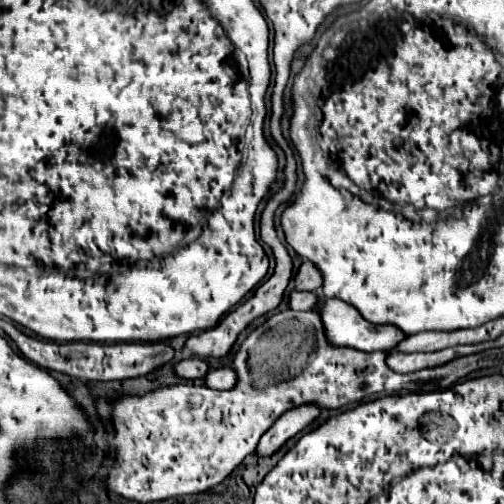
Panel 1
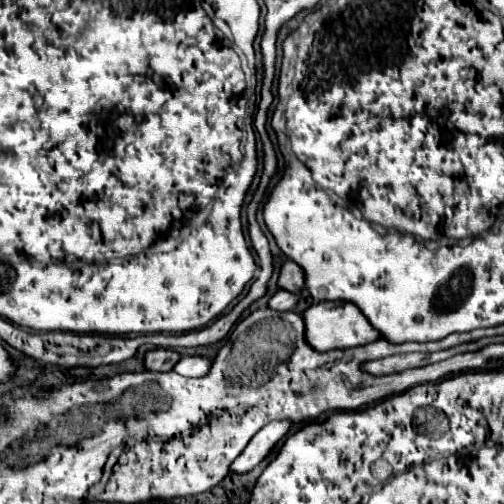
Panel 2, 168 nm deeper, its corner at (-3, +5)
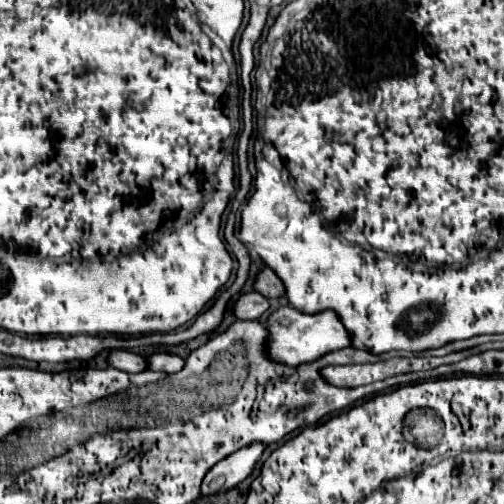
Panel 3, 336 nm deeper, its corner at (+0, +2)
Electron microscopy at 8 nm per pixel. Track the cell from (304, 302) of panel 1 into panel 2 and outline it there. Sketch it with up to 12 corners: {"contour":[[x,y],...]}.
{"contour":[[278,290],[270,298],[270,308],[292,310],[300,296]]}

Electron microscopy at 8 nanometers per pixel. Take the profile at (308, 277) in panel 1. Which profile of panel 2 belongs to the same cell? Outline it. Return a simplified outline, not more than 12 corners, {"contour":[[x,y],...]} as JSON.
{"contour":[[284,262],[278,284],[284,290],[304,288],[304,270]]}

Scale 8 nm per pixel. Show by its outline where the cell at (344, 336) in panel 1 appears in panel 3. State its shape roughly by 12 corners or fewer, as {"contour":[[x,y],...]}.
{"contour":[[331,309],[269,315],[267,357],[289,367],[351,345]]}

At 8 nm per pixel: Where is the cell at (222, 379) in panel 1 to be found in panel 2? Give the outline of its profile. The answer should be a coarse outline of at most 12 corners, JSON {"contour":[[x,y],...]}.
{"contour":[[184,356],[174,372],[188,378],[208,376],[212,362],[202,356]]}

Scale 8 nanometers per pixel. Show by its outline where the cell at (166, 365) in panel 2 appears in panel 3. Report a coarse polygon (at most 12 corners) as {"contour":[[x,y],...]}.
{"contour":[[109,351],[107,363],[125,373],[147,369],[141,355]]}

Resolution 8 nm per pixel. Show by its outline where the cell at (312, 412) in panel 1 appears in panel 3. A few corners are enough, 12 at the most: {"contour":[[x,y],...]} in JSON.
{"contour":[[253,443],[219,461],[201,483],[215,495],[247,479],[265,445]]}

